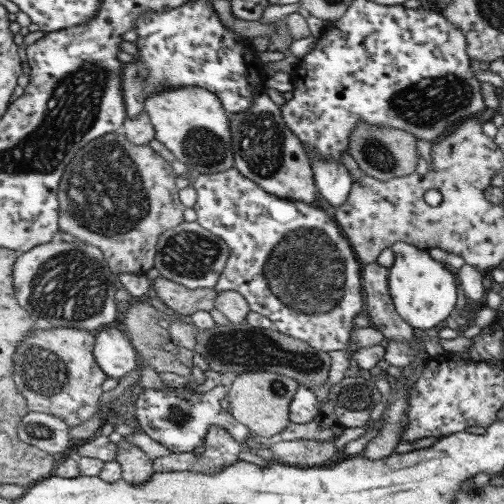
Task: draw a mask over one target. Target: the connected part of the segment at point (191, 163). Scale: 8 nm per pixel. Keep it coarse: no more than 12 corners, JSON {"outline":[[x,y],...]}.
{"outline":[[201,87],[149,95],[156,139],[195,172],[235,167],[232,122]]}

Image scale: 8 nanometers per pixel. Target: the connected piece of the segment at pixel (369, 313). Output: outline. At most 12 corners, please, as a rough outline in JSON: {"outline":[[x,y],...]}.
{"outline":[[387,269],[363,270],[369,324],[385,341],[412,343],[413,328],[394,309]]}

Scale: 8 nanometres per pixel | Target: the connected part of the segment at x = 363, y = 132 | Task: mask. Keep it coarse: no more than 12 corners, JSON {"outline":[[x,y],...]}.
{"outline":[[360,124],[348,153],[363,174],[389,180],[413,173],[409,132]]}

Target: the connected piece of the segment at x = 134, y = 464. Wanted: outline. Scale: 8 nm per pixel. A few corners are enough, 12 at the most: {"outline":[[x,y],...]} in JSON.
{"outline":[[127,438],[118,442],[123,479],[135,486],[151,482],[153,460]]}

